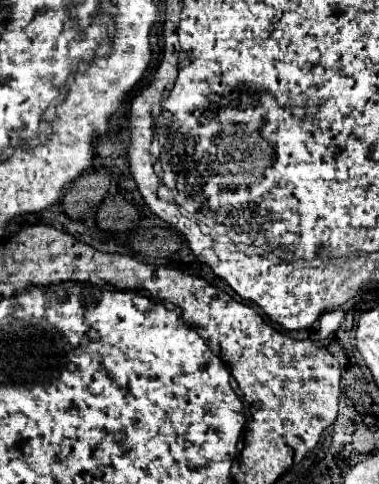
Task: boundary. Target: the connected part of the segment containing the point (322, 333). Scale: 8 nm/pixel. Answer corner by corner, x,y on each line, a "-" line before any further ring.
330,310
330,312
324,312
322,318
320,318
320,328
318,328
318,340
326,340
330,338
338,326
340,326
340,318
342,318
342,312
340,310

